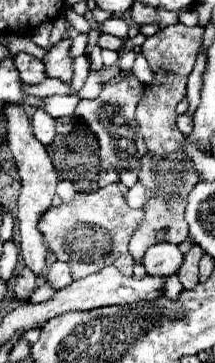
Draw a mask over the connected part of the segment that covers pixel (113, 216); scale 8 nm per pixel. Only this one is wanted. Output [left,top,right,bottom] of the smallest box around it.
[39,183,145,279]

